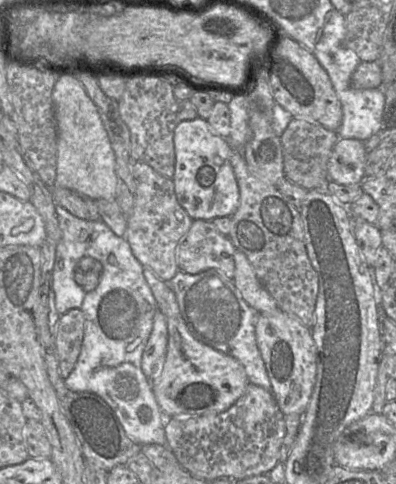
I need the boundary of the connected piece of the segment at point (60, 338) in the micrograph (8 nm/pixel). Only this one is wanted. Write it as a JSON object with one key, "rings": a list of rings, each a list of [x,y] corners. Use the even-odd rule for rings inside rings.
{"rings":[[[70,309],[62,314],[54,335],[59,372],[67,378],[78,360],[84,337],[84,314],[80,309]]]}

